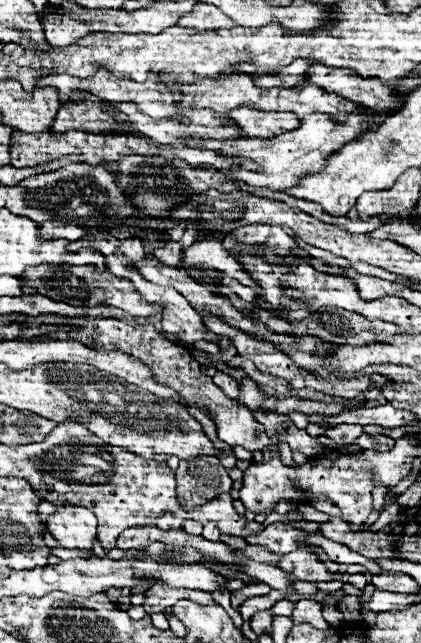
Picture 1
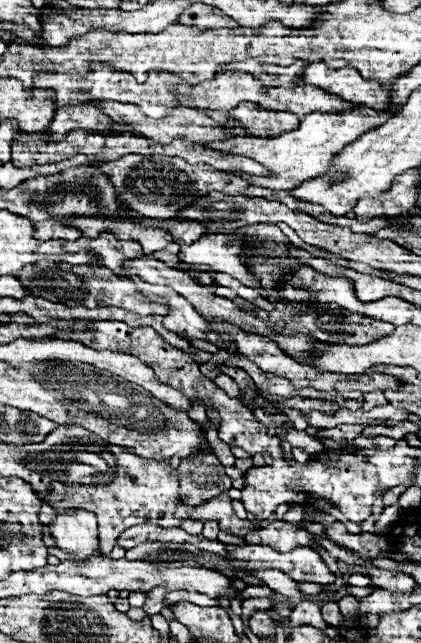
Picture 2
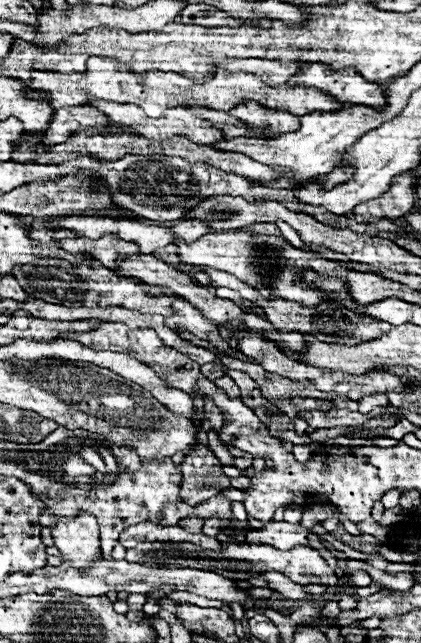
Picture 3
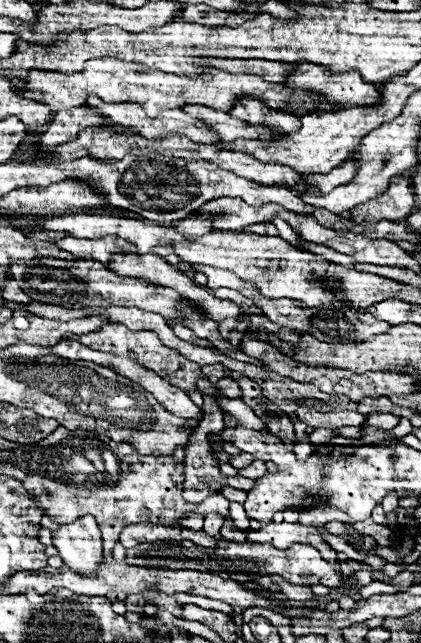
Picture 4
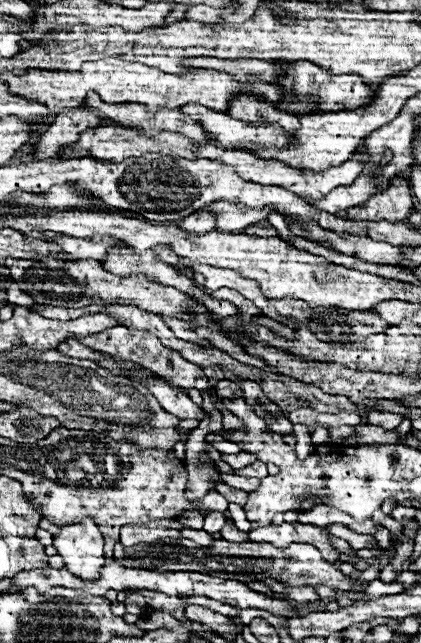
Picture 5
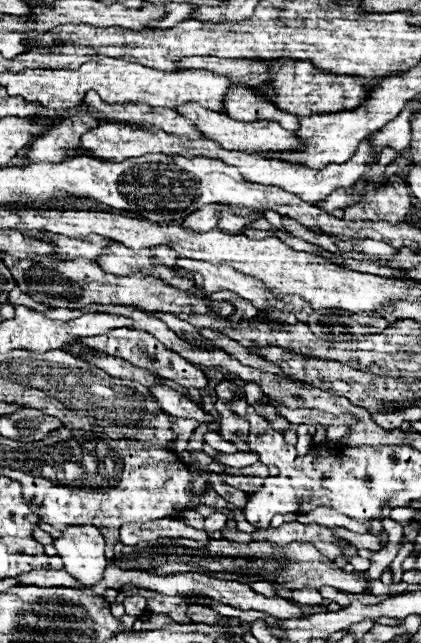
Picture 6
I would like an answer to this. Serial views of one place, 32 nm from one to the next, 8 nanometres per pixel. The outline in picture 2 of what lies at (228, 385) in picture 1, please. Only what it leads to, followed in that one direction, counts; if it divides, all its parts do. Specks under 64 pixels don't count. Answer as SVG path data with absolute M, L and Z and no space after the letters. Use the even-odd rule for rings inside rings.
M220 374L214 383L219 387L222 388L226 394L231 398L239 398L241 395L241 391L232 378L226 376L226 374Z

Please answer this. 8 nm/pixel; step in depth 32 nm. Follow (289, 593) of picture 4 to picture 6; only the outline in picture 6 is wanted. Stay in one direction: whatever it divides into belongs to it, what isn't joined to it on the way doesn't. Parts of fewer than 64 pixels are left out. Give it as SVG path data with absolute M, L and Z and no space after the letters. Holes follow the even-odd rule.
M302 588L302 590L292 590L292 596L294 596L294 600L298 602L298 604L304 604L304 606L326 606L328 604L328 600L324 600L322 596L320 596L320 592L318 590L314 590L314 588Z

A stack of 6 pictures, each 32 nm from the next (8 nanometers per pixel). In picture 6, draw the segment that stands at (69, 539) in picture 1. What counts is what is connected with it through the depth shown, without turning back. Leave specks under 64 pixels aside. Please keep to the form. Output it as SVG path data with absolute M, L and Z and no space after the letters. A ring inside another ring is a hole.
M72 526L62 538L54 540L58 556L64 560L64 570L84 586L94 586L102 580L108 560L104 556L104 538L98 528Z

